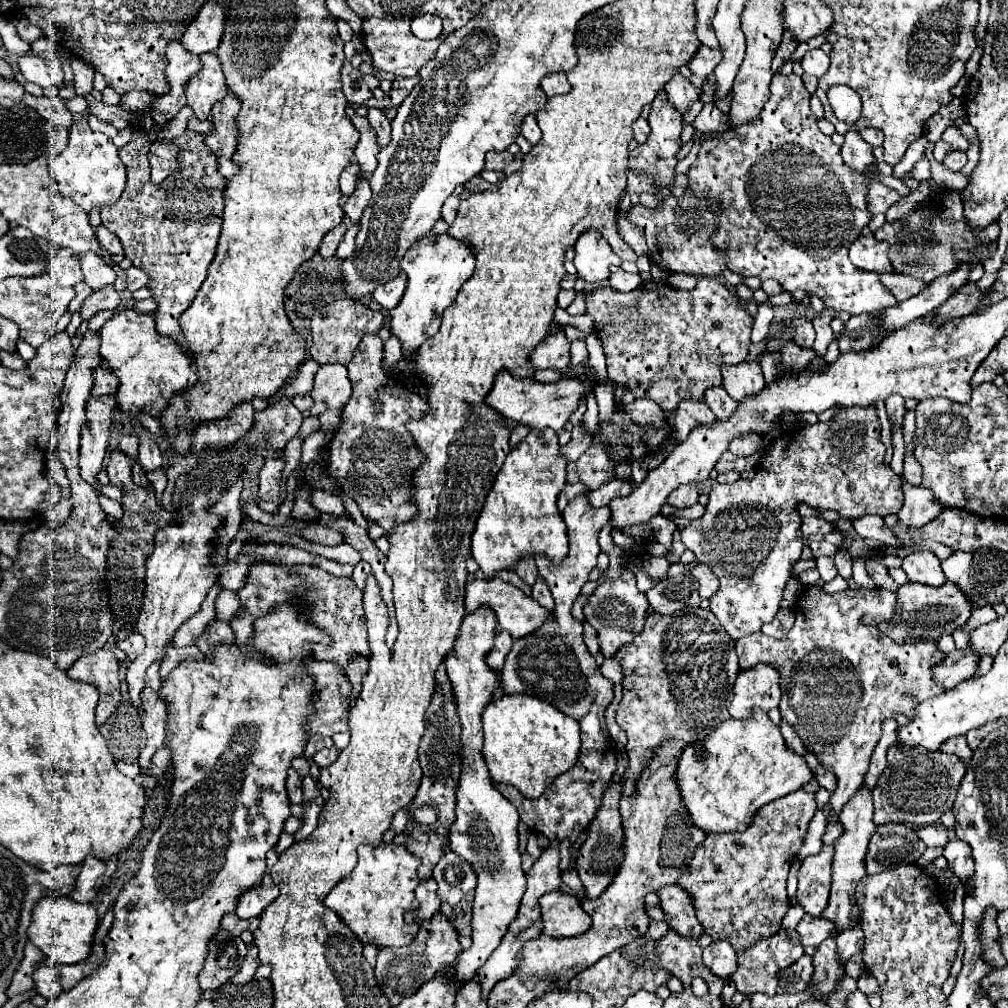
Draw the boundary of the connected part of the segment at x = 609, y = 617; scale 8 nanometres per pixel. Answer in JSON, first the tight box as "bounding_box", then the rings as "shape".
{"bounding_box":[583,572,647,656],"shape":[[[624,572],[618,579],[605,582],[593,590],[583,612],[585,620],[599,632],[599,646],[603,656],[615,654],[623,644],[631,642],[635,634],[643,630],[645,610],[647,610],[647,598],[637,590],[636,577],[632,572]]]}

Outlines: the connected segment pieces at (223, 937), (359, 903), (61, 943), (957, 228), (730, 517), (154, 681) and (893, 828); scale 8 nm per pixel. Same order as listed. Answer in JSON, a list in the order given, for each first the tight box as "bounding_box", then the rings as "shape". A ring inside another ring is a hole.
[{"bounding_box":[199,928,245,990],"shape":[[[219,928],[217,934],[209,940],[209,954],[199,974],[201,988],[215,990],[223,986],[227,980],[231,980],[233,974],[241,968],[245,954],[245,942],[239,936],[235,940],[235,936],[229,930]]]},{"bounding_box":[325,844,421,946],"shape":[[[403,844],[359,846],[357,866],[325,896],[325,906],[337,912],[361,942],[371,942],[375,946],[405,946],[419,930],[417,924],[407,926],[403,920],[405,910],[417,908],[415,888],[419,884],[419,866],[421,862],[417,862]]]},{"bounding_box":[27,894,97,964],"shape":[[[49,894],[39,900],[37,908],[33,908],[33,920],[27,930],[27,936],[51,960],[59,964],[77,964],[89,956],[95,930],[97,910],[93,908],[93,904],[79,904],[73,902],[69,896]]]},{"bounding_box":[875,190,999,284],"shape":[[[953,190],[951,196],[945,196],[945,198],[943,198],[942,193],[936,195],[933,205],[938,208],[941,205],[941,214],[925,218],[919,212],[913,212],[911,216],[907,216],[903,220],[897,220],[893,224],[883,224],[875,232],[875,236],[879,240],[887,240],[891,244],[889,260],[891,260],[895,272],[921,278],[925,284],[929,284],[937,276],[949,274],[957,268],[957,260],[951,256],[951,246],[971,250],[983,242],[997,242],[997,236],[999,236],[997,224],[991,224],[985,230],[975,230],[975,232],[967,230],[959,190]],[[929,224],[933,224],[933,226],[929,226]]]},{"bounding_box":[681,406,903,640],"shape":[[[875,406],[845,408],[827,422],[805,424],[799,430],[799,438],[793,438],[791,434],[775,438],[771,448],[761,456],[751,481],[739,479],[732,484],[713,484],[705,514],[683,528],[681,540],[697,556],[697,562],[703,562],[717,572],[719,590],[709,600],[709,608],[733,640],[759,632],[779,610],[783,588],[803,548],[801,518],[795,510],[799,502],[807,502],[817,510],[833,510],[843,518],[857,518],[863,514],[887,516],[899,512],[903,506],[903,480],[885,462],[885,446],[881,444],[879,434],[881,424]]]},{"bounding_box":[139,662,167,772],"shape":[[[159,662],[151,664],[147,670],[147,682],[143,690],[143,704],[141,704],[141,720],[143,730],[147,732],[147,744],[139,756],[139,766],[143,772],[151,768],[153,754],[165,746],[167,742],[167,708],[161,700],[161,678],[159,678]]]},{"bounding_box":[865,822,927,874],"shape":[[[889,822],[879,826],[873,834],[865,856],[865,868],[869,874],[879,874],[881,870],[891,870],[893,866],[915,864],[925,848],[927,846],[915,836],[911,826]]]}]

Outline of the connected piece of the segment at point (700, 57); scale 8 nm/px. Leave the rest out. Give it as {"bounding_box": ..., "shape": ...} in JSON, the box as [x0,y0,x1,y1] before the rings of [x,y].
{"bounding_box":[689,46,721,78],"shape":[[[699,46],[697,54],[693,56],[693,60],[689,60],[689,70],[701,78],[709,76],[715,66],[721,62],[721,52],[719,50],[713,50],[713,48],[707,48],[707,46]]]}

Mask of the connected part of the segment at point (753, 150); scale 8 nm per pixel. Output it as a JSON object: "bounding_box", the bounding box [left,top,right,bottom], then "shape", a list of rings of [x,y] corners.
{"bounding_box":[687,74,897,314],"shape":[[[775,74],[773,80],[771,80],[771,98],[767,100],[767,104],[763,106],[761,114],[757,120],[753,120],[751,124],[745,124],[745,126],[739,126],[735,130],[727,130],[723,134],[719,134],[717,138],[709,138],[701,144],[701,150],[699,150],[699,156],[697,160],[693,162],[693,166],[689,168],[687,172],[687,178],[689,178],[689,186],[695,190],[695,192],[707,192],[709,198],[709,206],[711,210],[715,210],[719,214],[719,224],[717,224],[717,230],[715,234],[711,236],[711,242],[721,248],[721,250],[727,250],[727,268],[731,272],[737,272],[737,274],[743,274],[743,276],[757,276],[761,280],[767,280],[767,278],[773,278],[777,280],[783,290],[787,292],[793,292],[793,290],[805,290],[809,294],[815,294],[819,296],[827,308],[835,308],[835,310],[845,310],[849,314],[871,314],[875,310],[885,310],[885,308],[891,308],[897,304],[897,300],[893,298],[893,294],[879,282],[879,274],[869,274],[865,270],[857,270],[857,266],[853,266],[849,262],[849,246],[851,242],[857,240],[857,236],[861,234],[861,228],[869,224],[869,220],[873,218],[867,210],[865,210],[865,196],[867,196],[867,182],[861,174],[853,172],[849,166],[845,166],[843,158],[841,158],[841,152],[839,152],[839,146],[833,144],[831,136],[825,136],[819,128],[817,128],[817,118],[813,116],[811,108],[809,108],[809,92],[807,88],[803,86],[803,80],[801,76],[797,74],[789,74],[789,76],[783,76],[783,74]]]}

